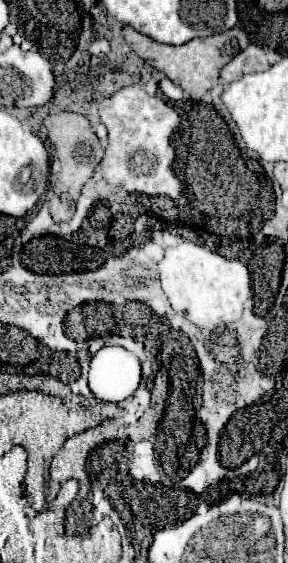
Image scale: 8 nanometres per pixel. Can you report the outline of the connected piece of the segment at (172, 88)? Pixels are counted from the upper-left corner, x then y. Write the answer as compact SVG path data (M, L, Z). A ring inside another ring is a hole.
M163 79L163 81L159 83L159 87L163 89L163 93L167 95L169 101L181 101L183 95L185 95L185 91L183 91L181 87L177 87L177 85L175 85L173 81L169 81L169 79Z

